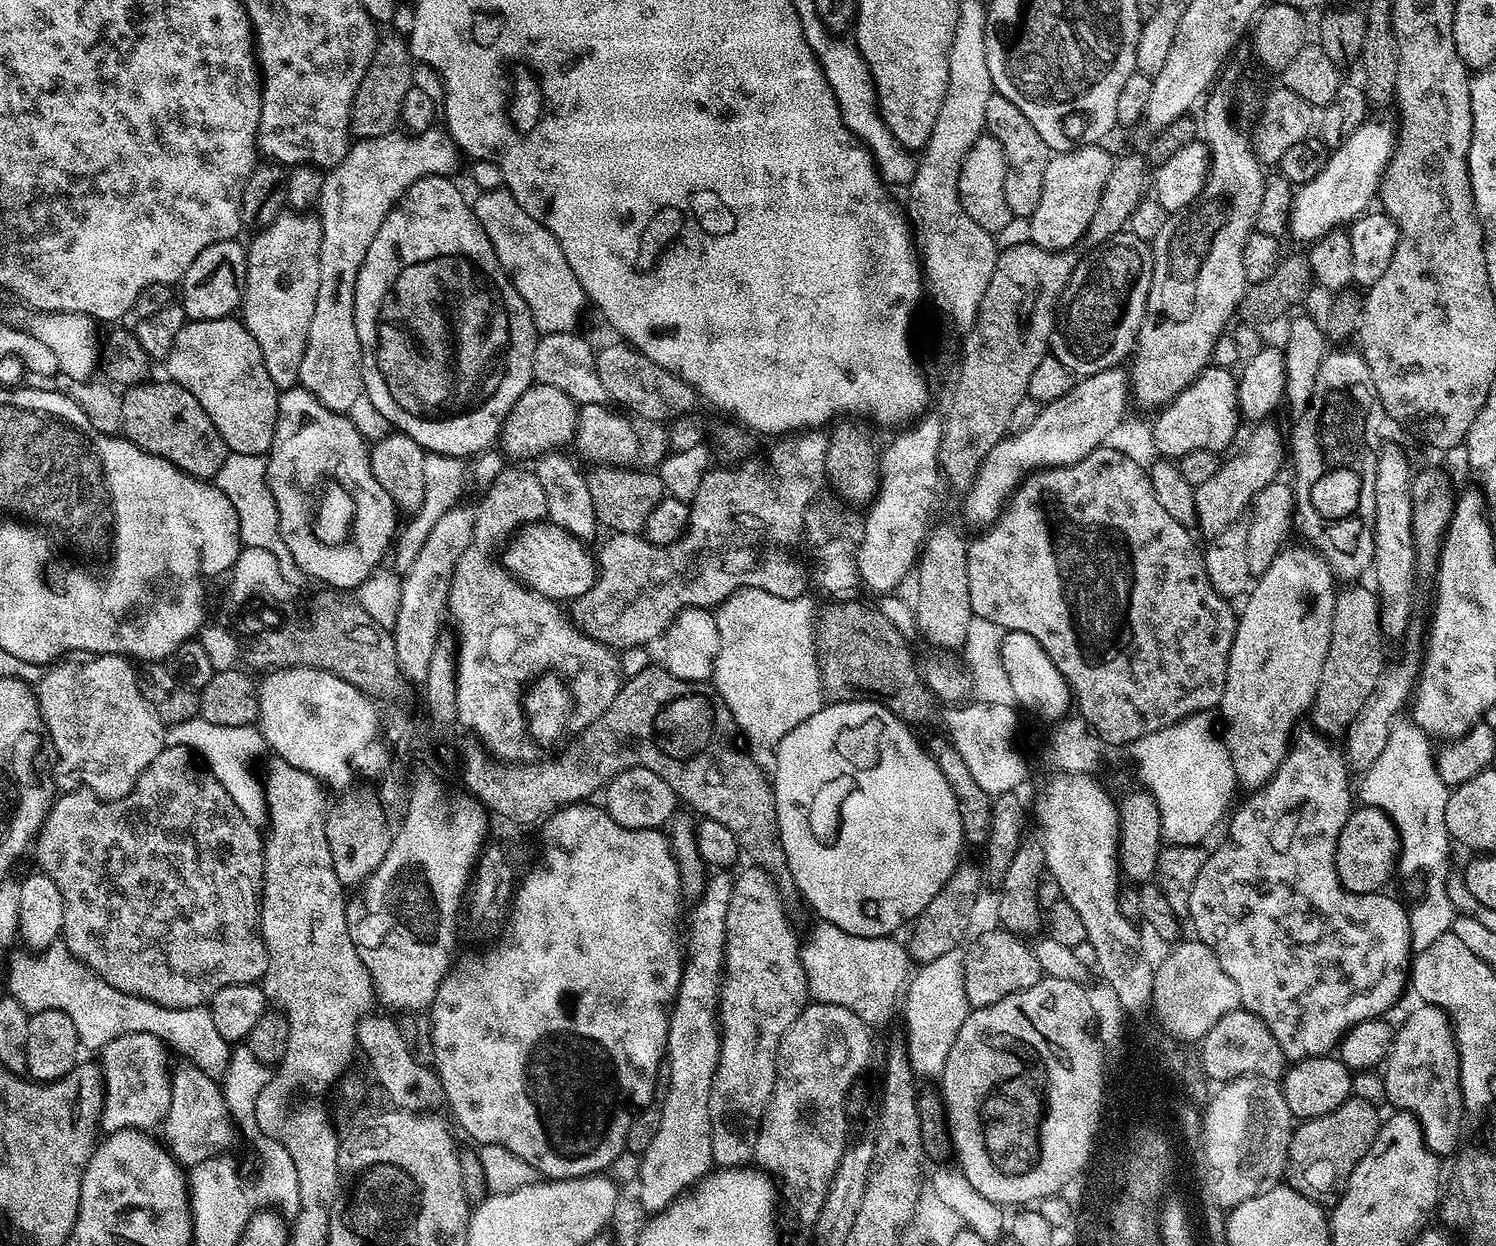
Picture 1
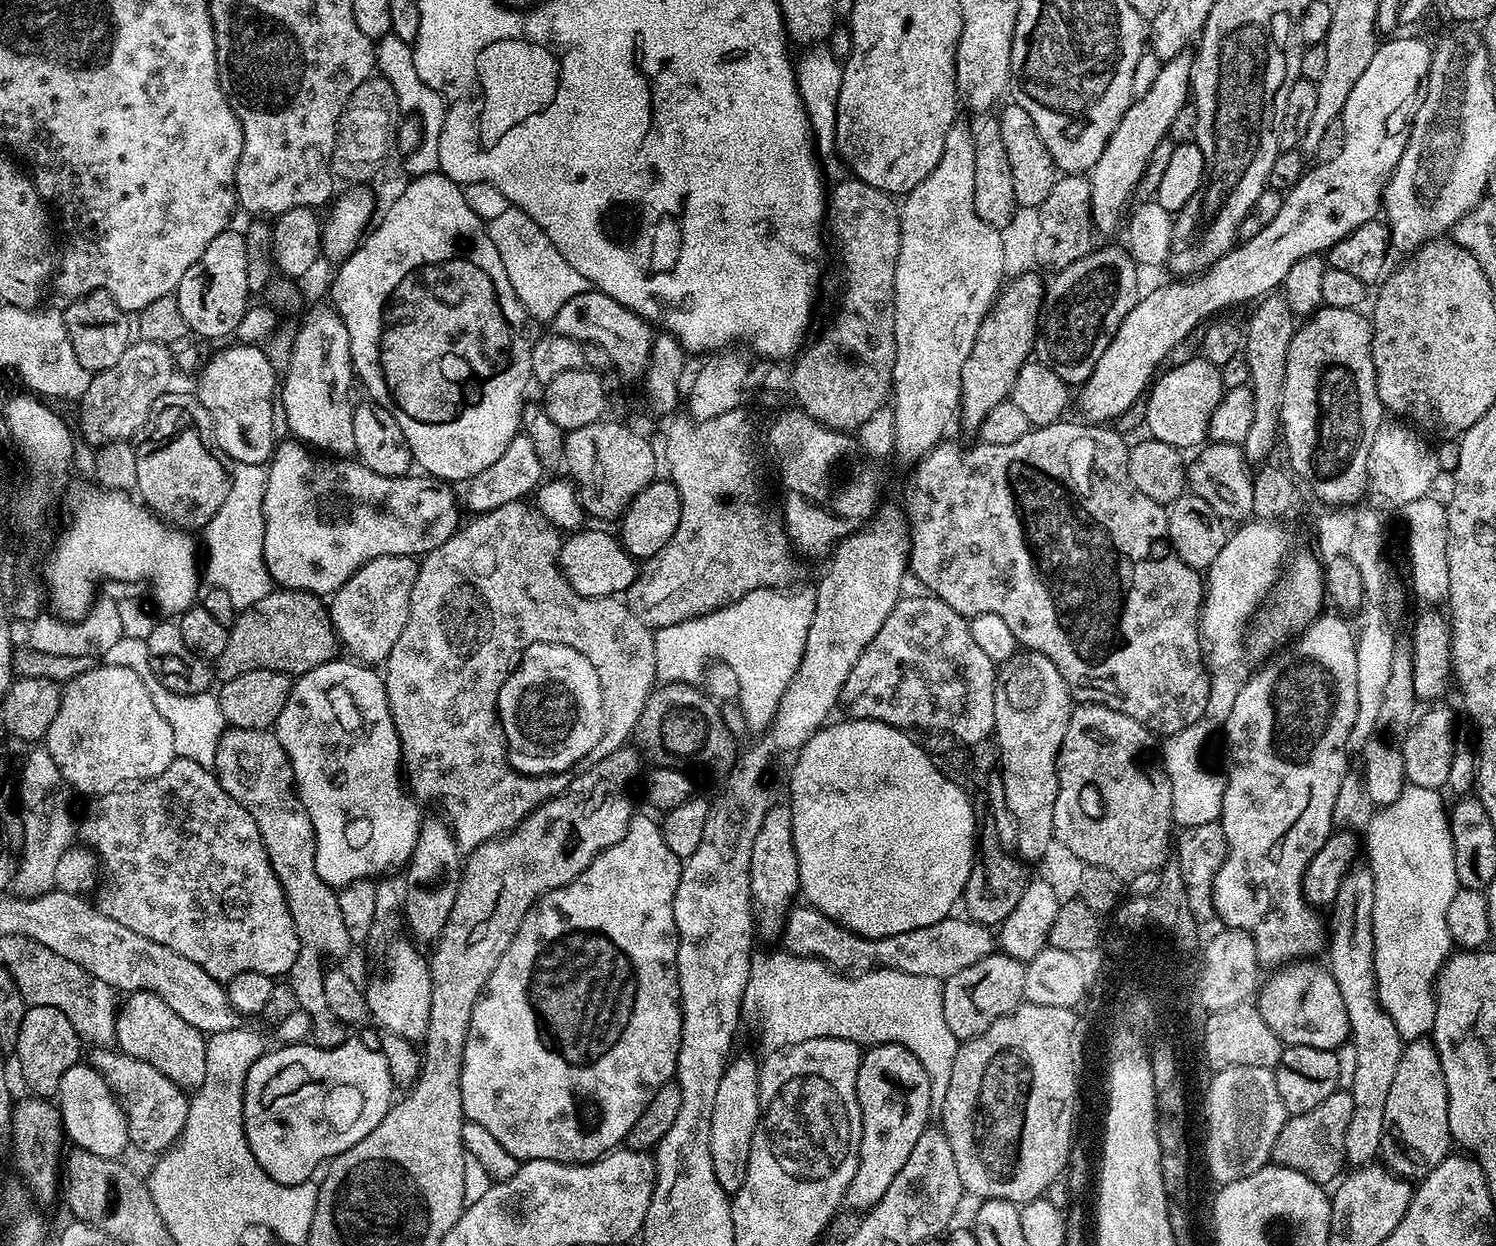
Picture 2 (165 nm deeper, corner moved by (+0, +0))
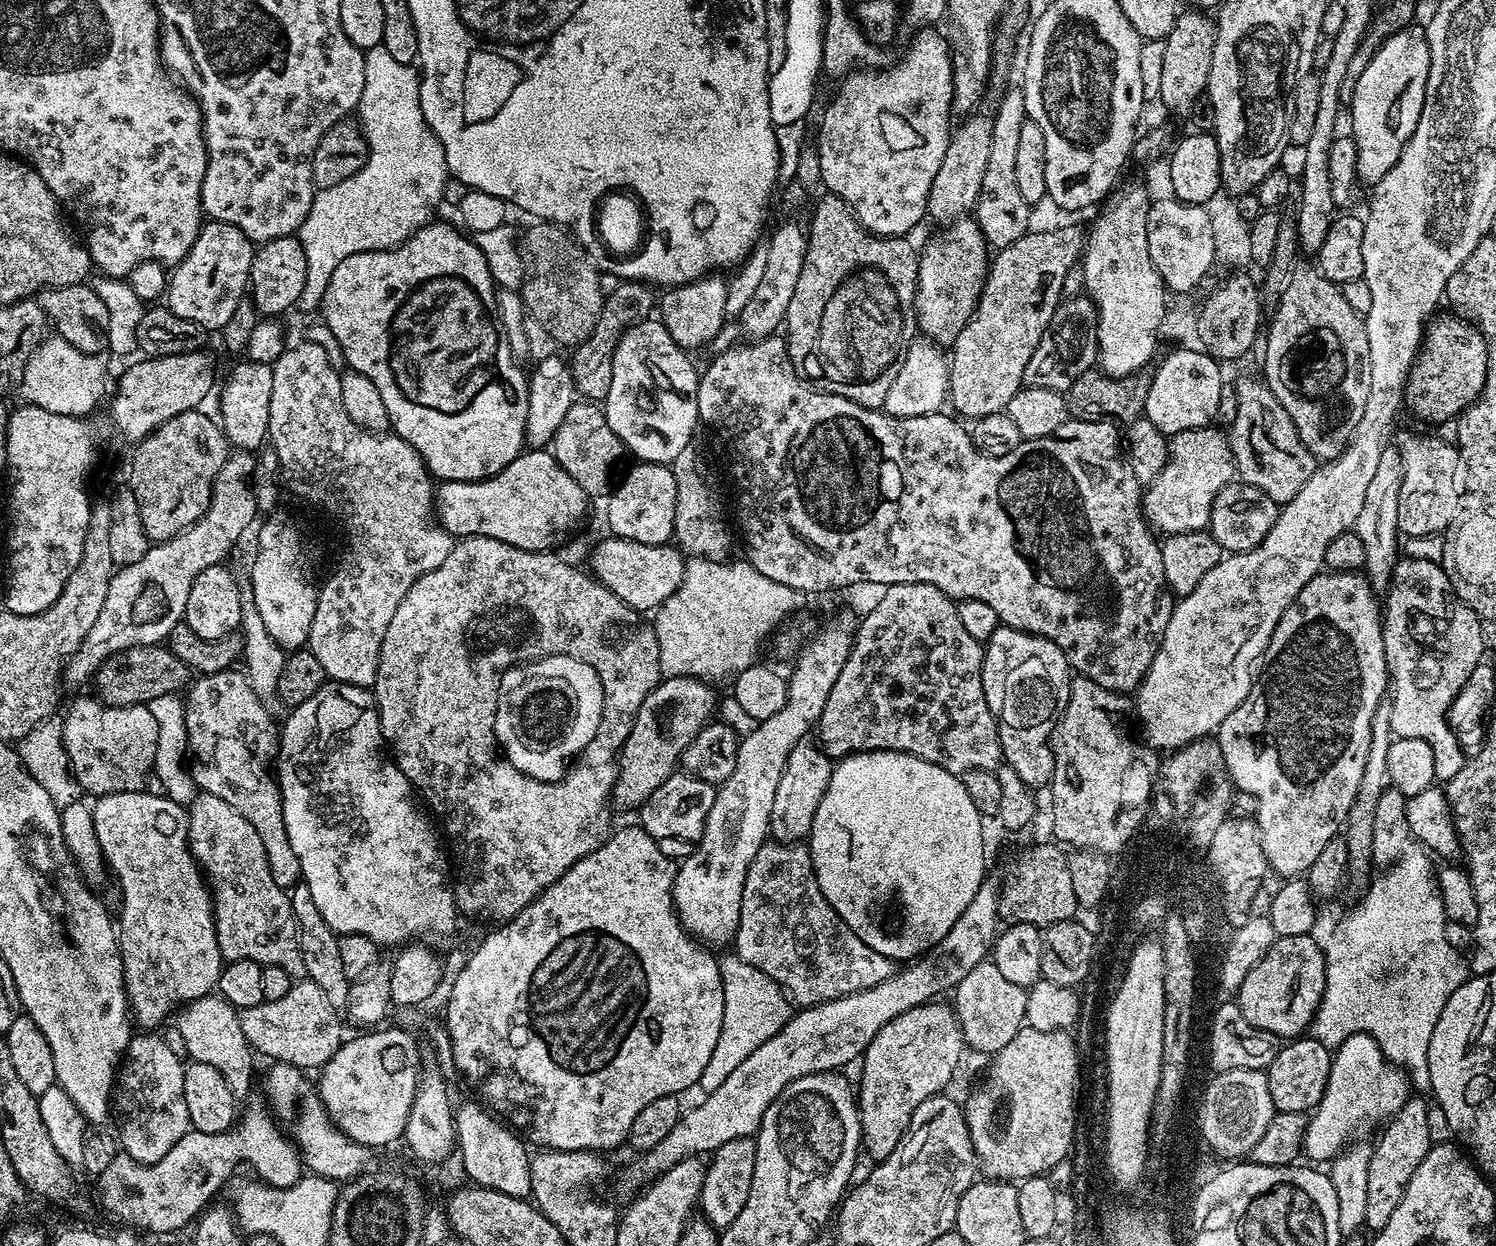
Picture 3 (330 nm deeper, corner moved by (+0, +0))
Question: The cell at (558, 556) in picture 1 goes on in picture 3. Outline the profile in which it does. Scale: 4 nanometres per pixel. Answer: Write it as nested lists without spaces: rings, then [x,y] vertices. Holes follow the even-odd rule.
[[[605,535],[605,540],[592,552],[592,568],[590,572],[600,583],[622,602],[641,614],[651,613],[660,607],[678,586],[684,577],[686,563],[685,553],[671,543],[646,546],[642,542],[630,542],[621,536]]]

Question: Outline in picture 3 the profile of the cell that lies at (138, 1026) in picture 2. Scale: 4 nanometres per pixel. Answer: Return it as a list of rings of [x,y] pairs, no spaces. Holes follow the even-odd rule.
[[[141,790],[139,792],[115,792],[105,796],[95,797],[92,804],[94,830],[97,831],[98,844],[103,852],[103,863],[116,875],[120,883],[120,916],[118,912],[118,939],[120,942],[120,957],[124,963],[124,989],[128,995],[128,1006],[135,1023],[140,1024],[141,1029],[156,1030],[156,1027],[168,1016],[172,1007],[177,1007],[179,1002],[187,1001],[189,998],[207,996],[220,983],[220,970],[222,957],[218,946],[218,934],[216,933],[216,917],[212,914],[212,894],[210,885],[200,867],[192,855],[192,847],[188,845],[188,813],[185,805],[172,801],[165,794],[157,794]]]

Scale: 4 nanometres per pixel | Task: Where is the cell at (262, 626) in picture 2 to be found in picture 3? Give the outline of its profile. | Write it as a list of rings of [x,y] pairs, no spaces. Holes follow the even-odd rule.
[[[151,644],[124,648],[100,664],[94,677],[97,697],[104,704],[124,707],[147,704],[162,695],[181,693],[192,682],[194,673],[167,645]]]

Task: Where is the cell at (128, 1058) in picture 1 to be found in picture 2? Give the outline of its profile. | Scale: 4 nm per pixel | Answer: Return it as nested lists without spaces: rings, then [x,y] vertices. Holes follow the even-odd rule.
[[[81,1062],[70,1066],[70,1070],[62,1074],[58,1107],[64,1133],[75,1147],[111,1160],[123,1157],[123,1152],[129,1151],[126,1114],[108,1089],[106,1078],[102,1078],[102,1074],[98,1074],[98,1070],[94,1070],[88,1063]]]

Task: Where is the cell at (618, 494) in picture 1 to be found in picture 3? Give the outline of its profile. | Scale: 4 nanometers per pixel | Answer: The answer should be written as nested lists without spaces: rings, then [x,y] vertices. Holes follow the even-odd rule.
[[[577,402],[570,406],[570,410],[566,410],[566,418],[554,434],[550,451],[562,470],[566,470],[566,474],[570,474],[570,478],[582,486],[589,498],[603,497],[613,487],[618,476],[616,467],[619,466],[620,459],[626,456],[623,442],[618,434],[614,434],[614,430],[610,430],[604,409],[596,402]]]

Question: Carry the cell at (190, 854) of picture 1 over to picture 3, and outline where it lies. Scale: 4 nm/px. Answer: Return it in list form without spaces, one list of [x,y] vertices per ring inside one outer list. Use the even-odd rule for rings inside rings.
[[[209,792],[196,794],[187,805],[188,813],[188,845],[192,847],[192,855],[200,865],[212,894],[212,914],[216,917],[216,933],[220,955],[225,961],[253,960],[261,966],[272,965],[282,967],[293,978],[305,975],[300,949],[300,931],[296,925],[296,915],[292,909],[292,897],[278,882],[274,882],[274,874],[270,874],[270,862],[266,858],[266,849],[262,847],[262,838],[258,838],[258,830],[230,806],[230,802],[222,802]]]

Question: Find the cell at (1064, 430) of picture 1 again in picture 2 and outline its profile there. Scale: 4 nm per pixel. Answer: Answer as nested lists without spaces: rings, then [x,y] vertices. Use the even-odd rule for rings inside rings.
[[[1404,36],[1401,40],[1388,40],[1385,44],[1383,41],[1377,47],[1374,58],[1370,58],[1370,66],[1366,66],[1362,78],[1358,78],[1354,90],[1350,90],[1350,98],[1346,98],[1342,117],[1342,154],[1325,164],[1317,163],[1313,172],[1312,169],[1305,171],[1303,178],[1286,193],[1282,210],[1278,210],[1278,214],[1274,214],[1271,222],[1264,225],[1262,230],[1258,230],[1258,235],[1250,238],[1250,242],[1237,243],[1199,276],[1173,279],[1173,284],[1164,284],[1153,292],[1145,291],[1137,299],[1130,314],[1126,314],[1122,326],[1118,326],[1118,334],[1114,334],[1110,346],[1106,346],[1106,354],[1098,358],[1098,366],[1094,366],[1090,378],[1085,380],[1079,389],[1080,400],[1088,411],[1087,419],[1091,423],[1104,424],[1115,421],[1128,407],[1139,401],[1153,383],[1166,354],[1182,341],[1190,330],[1220,314],[1215,312],[1220,312],[1231,304],[1244,304],[1247,300],[1256,302],[1275,293],[1283,285],[1286,274],[1290,266],[1294,266],[1294,262],[1307,256],[1327,253],[1332,245],[1346,238],[1346,234],[1362,226],[1362,222],[1377,219],[1382,208],[1384,188],[1392,177],[1392,171],[1398,166],[1398,158],[1402,158],[1402,150],[1406,150],[1412,123],[1424,101],[1424,89],[1428,82],[1431,61],[1432,48],[1420,40],[1411,40],[1410,37]]]

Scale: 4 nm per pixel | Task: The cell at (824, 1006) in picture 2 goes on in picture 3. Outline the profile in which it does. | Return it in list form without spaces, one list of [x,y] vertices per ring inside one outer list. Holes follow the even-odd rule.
[[[730,956],[723,957],[720,960],[720,977],[723,982],[722,1029],[698,1085],[706,1094],[722,1086],[731,1071],[737,1069],[762,1042],[773,1037],[792,1015],[787,993],[757,967]]]

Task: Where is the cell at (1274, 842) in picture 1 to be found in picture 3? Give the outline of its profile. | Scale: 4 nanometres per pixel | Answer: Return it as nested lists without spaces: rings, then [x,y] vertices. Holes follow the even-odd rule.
[[[1324,570],[1319,576],[1306,582],[1306,586],[1302,586],[1298,598],[1294,598],[1294,602],[1290,602],[1290,606],[1282,614],[1274,634],[1266,646],[1262,664],[1265,664],[1265,668],[1261,667],[1255,673],[1252,689],[1246,694],[1246,698],[1224,719],[1214,735],[1221,746],[1222,756],[1225,758],[1233,785],[1239,791],[1241,788],[1242,791],[1249,792],[1256,799],[1256,813],[1254,813],[1256,829],[1260,832],[1262,850],[1266,854],[1270,866],[1281,878],[1296,878],[1307,873],[1314,858],[1318,858],[1319,852],[1326,847],[1326,842],[1337,839],[1342,825],[1348,819],[1348,811],[1350,806],[1354,806],[1358,785],[1362,782],[1362,770],[1366,768],[1366,754],[1370,752],[1370,738],[1372,737],[1370,722],[1374,722],[1374,710],[1378,710],[1381,700],[1385,699],[1390,688],[1388,663],[1384,653],[1382,608],[1378,603],[1377,593],[1373,592],[1372,585],[1368,583],[1367,576],[1359,571]]]

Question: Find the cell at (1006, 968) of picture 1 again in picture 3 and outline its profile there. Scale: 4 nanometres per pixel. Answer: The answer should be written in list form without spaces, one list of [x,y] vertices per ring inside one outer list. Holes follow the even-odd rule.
[[[985,962],[974,966],[966,978],[954,989],[954,1007],[965,1045],[976,1052],[994,1054],[1018,1034],[1025,1023],[1028,993],[1022,986],[1014,986],[1000,971],[998,966]]]

